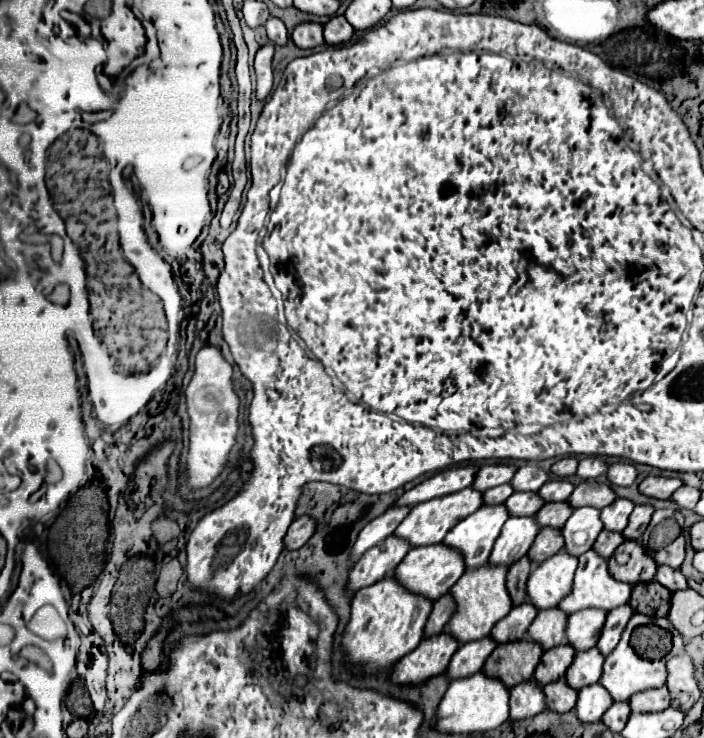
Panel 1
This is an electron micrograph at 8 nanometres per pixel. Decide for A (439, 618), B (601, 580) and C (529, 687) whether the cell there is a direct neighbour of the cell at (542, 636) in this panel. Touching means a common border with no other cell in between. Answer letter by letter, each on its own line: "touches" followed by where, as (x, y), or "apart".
A: apart
B: touches (562, 611)
C: apart

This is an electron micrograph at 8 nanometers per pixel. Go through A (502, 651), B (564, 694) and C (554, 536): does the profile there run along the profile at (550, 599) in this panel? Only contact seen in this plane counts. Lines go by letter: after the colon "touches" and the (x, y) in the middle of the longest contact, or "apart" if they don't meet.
A: apart
B: apart
C: touches (548, 557)

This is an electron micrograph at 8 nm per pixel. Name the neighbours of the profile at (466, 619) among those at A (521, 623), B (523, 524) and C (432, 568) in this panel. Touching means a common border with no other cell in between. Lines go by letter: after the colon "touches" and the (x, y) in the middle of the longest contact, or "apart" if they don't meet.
A: touches (500, 619)
B: touches (496, 566)
C: touches (456, 581)

